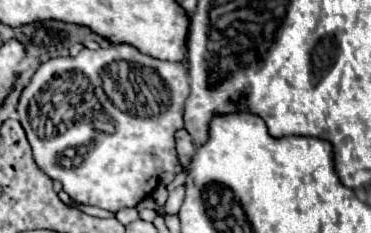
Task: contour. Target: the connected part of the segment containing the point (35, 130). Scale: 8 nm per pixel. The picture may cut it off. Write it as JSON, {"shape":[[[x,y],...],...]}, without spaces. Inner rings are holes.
{"shape":[[[116,45],[96,51],[84,49],[78,57],[56,57],[42,63],[38,71],[32,75],[30,83],[22,89],[18,101],[18,115],[20,115],[20,125],[24,125],[26,129],[26,137],[32,147],[36,165],[52,181],[60,181],[64,191],[78,203],[96,205],[116,213],[126,207],[136,207],[144,197],[148,197],[158,185],[162,171],[174,171],[174,165],[178,163],[174,131],[184,127],[182,107],[186,97],[188,97],[188,71],[182,63],[170,63],[160,59],[156,61],[140,53],[132,45]],[[48,63],[52,63],[52,77],[44,77],[42,73],[42,67]],[[102,113],[110,117],[114,125],[112,133],[104,133],[104,129],[100,129],[98,115]]]}

